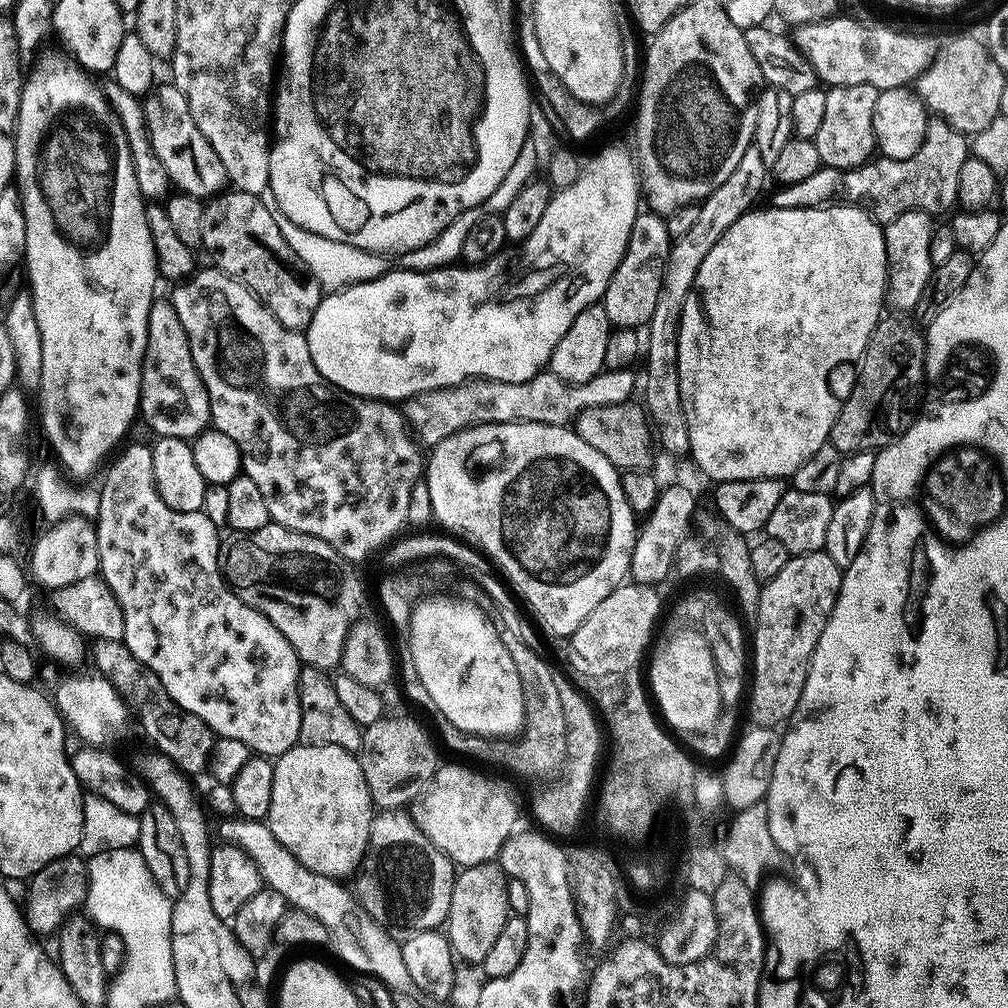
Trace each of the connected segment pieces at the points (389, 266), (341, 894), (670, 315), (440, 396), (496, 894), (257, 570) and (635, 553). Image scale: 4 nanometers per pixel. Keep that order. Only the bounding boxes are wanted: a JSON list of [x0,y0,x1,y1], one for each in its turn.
[[262,192,482,290],[219,818,417,994],[642,147,770,456],[402,368,638,446],[446,862,510,965],[220,524,364,670],[630,484,697,586]]

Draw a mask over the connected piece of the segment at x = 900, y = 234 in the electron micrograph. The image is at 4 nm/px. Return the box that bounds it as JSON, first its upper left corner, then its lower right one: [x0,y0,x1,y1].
[883,208,934,314]

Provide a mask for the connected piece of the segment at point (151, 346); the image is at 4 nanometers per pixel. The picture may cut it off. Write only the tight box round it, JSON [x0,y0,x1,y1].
[139,299,212,441]

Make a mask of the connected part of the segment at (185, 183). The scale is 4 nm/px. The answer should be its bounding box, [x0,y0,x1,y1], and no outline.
[142,82,228,198]

